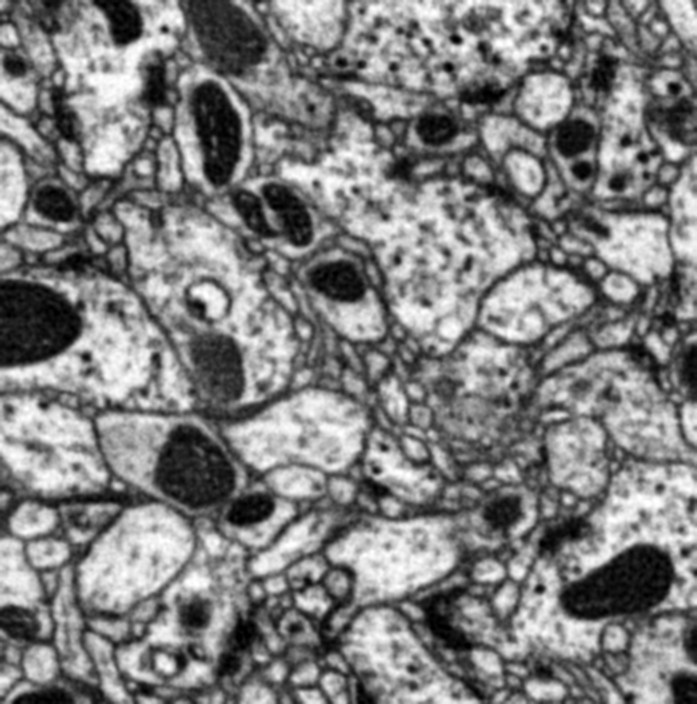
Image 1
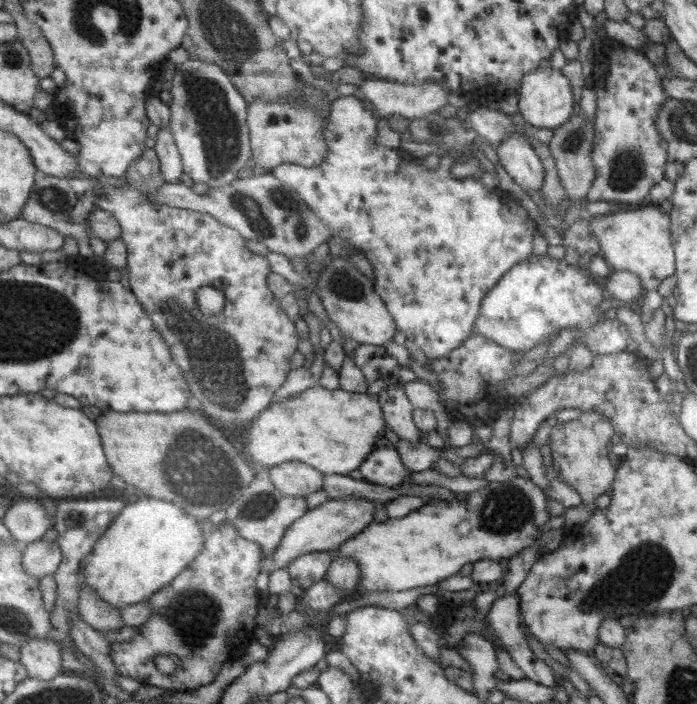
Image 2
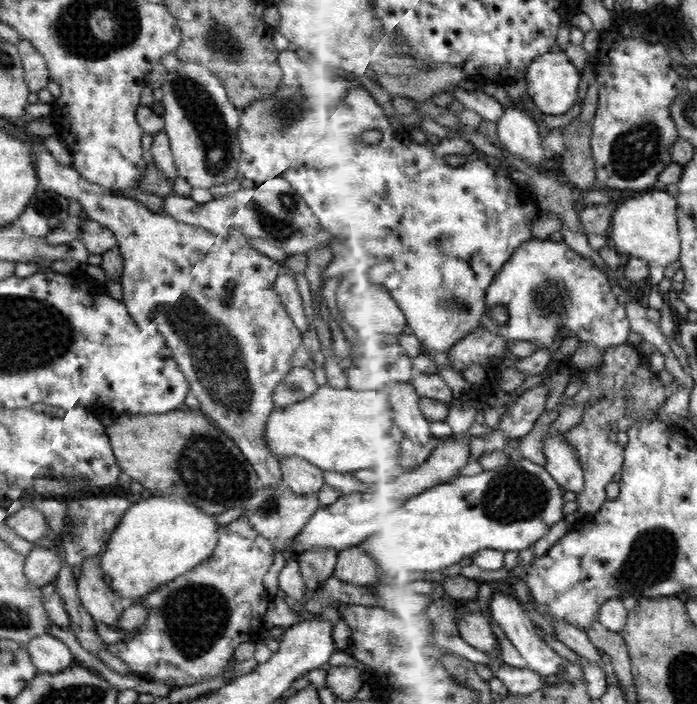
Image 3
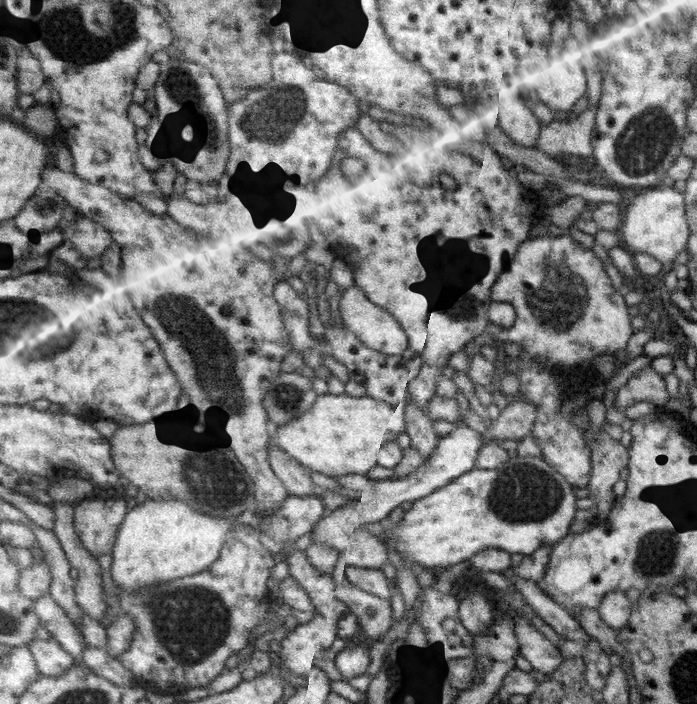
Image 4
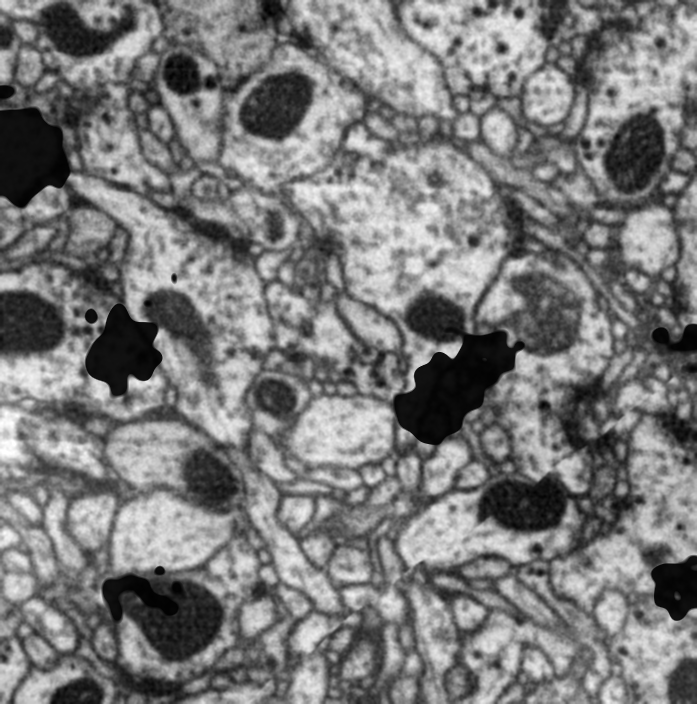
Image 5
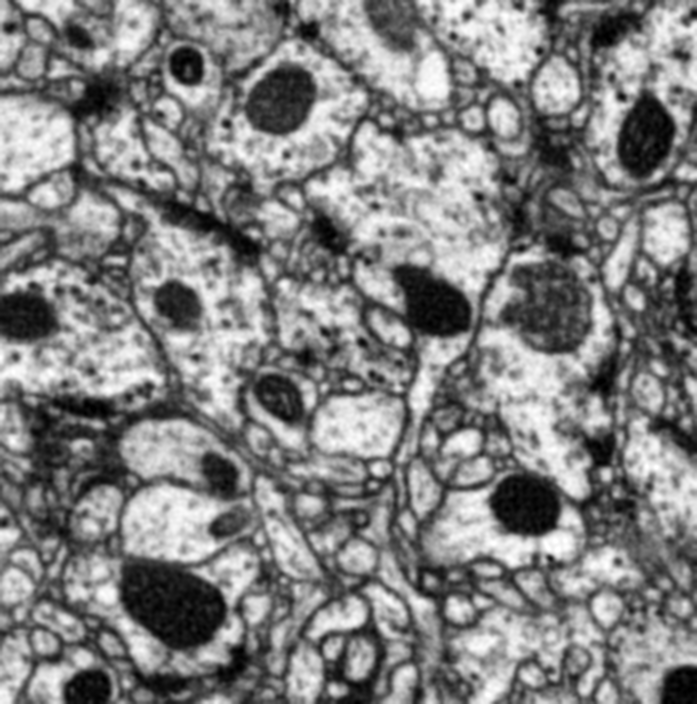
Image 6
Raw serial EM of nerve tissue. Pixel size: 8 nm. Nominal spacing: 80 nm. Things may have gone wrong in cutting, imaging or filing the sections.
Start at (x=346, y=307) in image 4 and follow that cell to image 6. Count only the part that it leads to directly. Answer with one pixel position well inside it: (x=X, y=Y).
(x=389, y=330)

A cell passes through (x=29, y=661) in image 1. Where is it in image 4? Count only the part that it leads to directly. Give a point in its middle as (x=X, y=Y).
(x=53, y=659)

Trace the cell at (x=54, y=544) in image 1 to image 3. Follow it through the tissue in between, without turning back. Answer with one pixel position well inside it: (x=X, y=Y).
(x=44, y=565)

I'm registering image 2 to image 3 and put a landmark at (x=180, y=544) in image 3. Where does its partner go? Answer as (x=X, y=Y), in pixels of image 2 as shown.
(x=174, y=544)

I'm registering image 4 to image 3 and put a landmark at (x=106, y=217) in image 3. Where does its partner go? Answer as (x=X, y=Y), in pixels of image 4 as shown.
(x=101, y=218)

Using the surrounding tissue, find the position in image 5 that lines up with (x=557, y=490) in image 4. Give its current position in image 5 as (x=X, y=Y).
(x=554, y=499)

